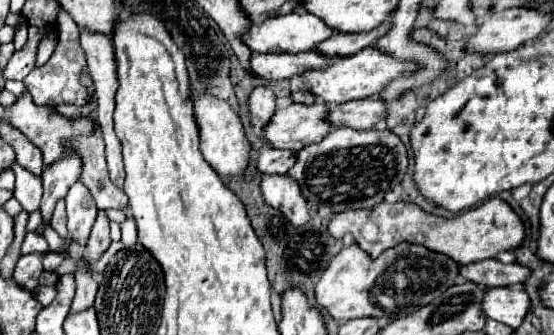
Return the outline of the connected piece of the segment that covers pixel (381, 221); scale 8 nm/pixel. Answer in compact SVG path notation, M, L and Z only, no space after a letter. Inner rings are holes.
M500 197L488 199L486 203L470 209L462 215L456 215L452 219L426 213L416 203L408 203L408 201L378 203L372 209L350 209L350 211L338 213L330 221L328 231L336 239L344 237L346 233L352 233L356 243L362 249L368 249L368 253L372 257L378 257L384 249L394 247L402 241L410 241L410 243L422 243L428 249L444 253L444 255L452 257L454 261L460 261L460 265L490 259L502 251L514 251L522 245L522 241L526 237L524 223L516 215L516 211Z

